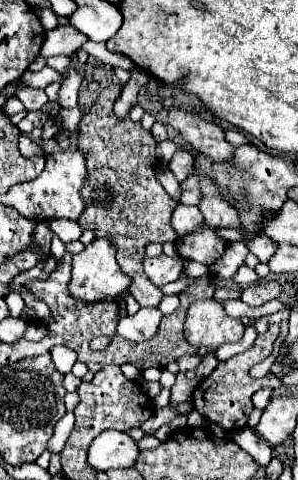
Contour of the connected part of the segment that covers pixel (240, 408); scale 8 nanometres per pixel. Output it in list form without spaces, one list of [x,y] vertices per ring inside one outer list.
[[[272,326],[272,328],[270,328],[268,332],[264,332],[264,334],[258,334],[258,338],[256,338],[256,342],[254,342],[254,346],[252,346],[250,350],[246,350],[244,354],[238,354],[238,356],[234,356],[234,358],[230,358],[230,360],[226,360],[226,362],[220,362],[218,368],[216,368],[208,378],[204,378],[204,380],[198,384],[198,388],[194,390],[194,396],[192,396],[192,404],[194,404],[194,408],[196,408],[206,420],[210,420],[210,422],[214,422],[214,424],[220,424],[220,426],[222,426],[224,430],[228,430],[228,432],[242,430],[242,428],[246,428],[248,416],[250,416],[250,412],[252,412],[252,400],[250,400],[250,396],[252,396],[256,390],[264,388],[264,386],[270,386],[270,388],[280,388],[280,386],[282,386],[282,384],[280,384],[280,378],[276,378],[276,376],[272,376],[272,374],[268,374],[268,376],[264,376],[264,378],[260,378],[260,380],[256,380],[256,378],[252,378],[252,376],[248,374],[254,364],[258,364],[258,362],[262,362],[266,356],[270,356],[272,344],[274,344],[274,340],[278,338],[278,334],[280,334],[280,330],[278,330],[276,326]]]

